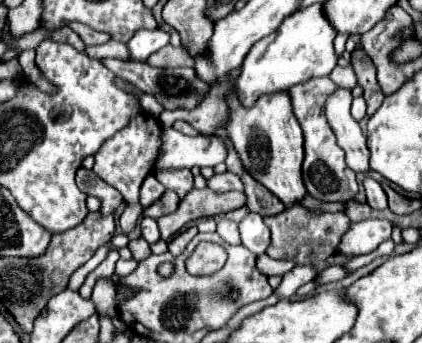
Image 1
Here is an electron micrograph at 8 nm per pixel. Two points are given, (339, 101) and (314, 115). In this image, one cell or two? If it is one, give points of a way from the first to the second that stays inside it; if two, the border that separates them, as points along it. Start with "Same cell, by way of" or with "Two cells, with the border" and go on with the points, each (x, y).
Two cells, with the border (337, 87), (336, 91), (327, 97), (324, 114), (330, 128), (332, 128), (332, 132), (336, 135), (337, 143), (345, 152), (348, 168), (357, 173)

